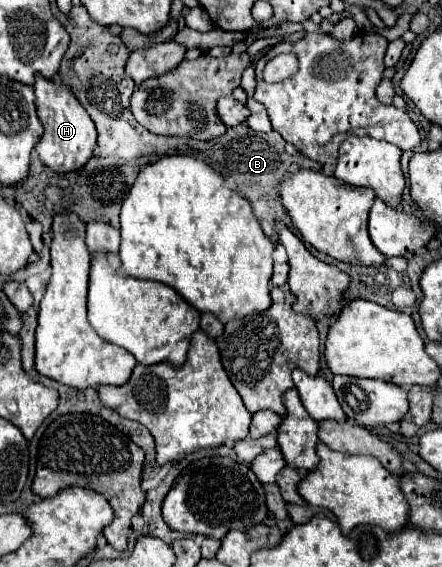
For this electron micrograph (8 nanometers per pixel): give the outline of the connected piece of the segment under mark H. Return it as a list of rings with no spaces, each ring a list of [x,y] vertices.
[[[36,75],[34,93],[36,93],[38,119],[44,127],[44,135],[34,147],[40,161],[58,173],[78,171],[92,157],[92,147],[96,143],[94,121],[84,111],[80,101],[74,97],[70,87],[64,87],[64,83],[60,81],[52,81],[52,79],[44,79],[42,75]]]

